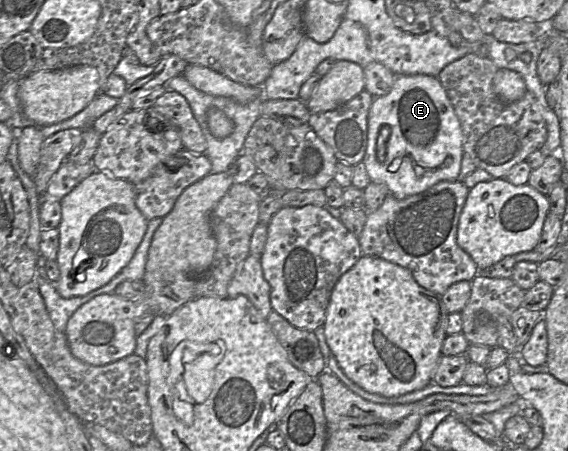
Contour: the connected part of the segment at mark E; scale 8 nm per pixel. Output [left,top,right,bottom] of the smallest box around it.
[362,75,463,199]

